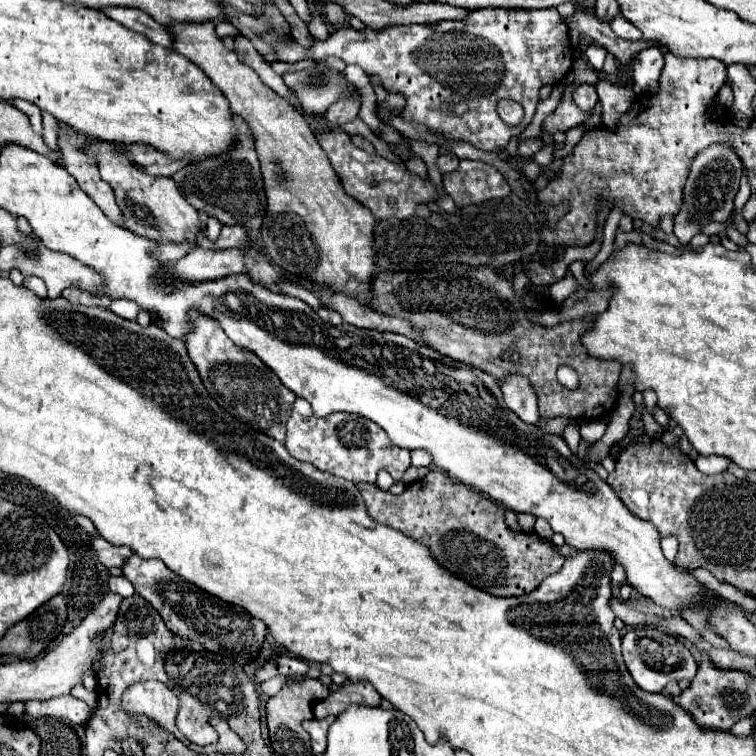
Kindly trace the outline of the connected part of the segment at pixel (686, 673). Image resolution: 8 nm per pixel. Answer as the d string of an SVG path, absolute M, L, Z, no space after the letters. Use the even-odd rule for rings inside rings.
M631 629L623 635L623 659L625 665L635 679L635 683L649 693L663 693L669 681L693 679L697 673L697 663L691 651L673 635L657 631L657 629ZM659 665L669 665L669 671L661 671Z

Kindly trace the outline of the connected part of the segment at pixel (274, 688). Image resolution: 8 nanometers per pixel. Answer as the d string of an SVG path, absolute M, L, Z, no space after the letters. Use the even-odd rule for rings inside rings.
M277 675L277 677L273 677L273 679L265 681L265 683L261 683L261 685L259 685L259 693L271 697L271 695L279 693L283 685L285 685L285 677L283 677L283 675Z

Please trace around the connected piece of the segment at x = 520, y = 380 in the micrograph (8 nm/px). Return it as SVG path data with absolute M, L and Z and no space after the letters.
M509 375L501 381L501 391L507 407L519 415L525 423L537 423L539 421L539 411L537 411L537 395L533 391L533 385L529 379L521 375Z

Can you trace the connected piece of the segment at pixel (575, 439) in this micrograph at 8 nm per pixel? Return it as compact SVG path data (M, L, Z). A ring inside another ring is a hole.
M570 422L563 432L563 438L573 452L577 452L578 450L579 441L581 440L581 436L579 434L580 425L574 422Z

